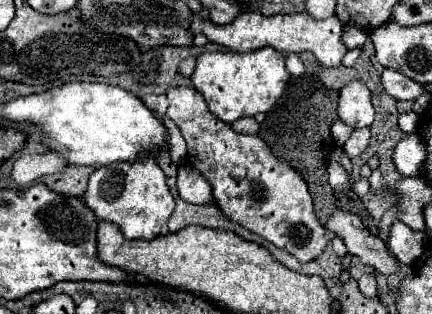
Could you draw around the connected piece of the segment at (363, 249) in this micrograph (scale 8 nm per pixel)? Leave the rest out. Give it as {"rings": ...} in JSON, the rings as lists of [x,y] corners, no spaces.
{"rings":[[[336,210],[332,214],[332,218],[328,220],[328,230],[344,240],[350,254],[358,256],[364,264],[376,268],[380,274],[390,276],[390,274],[398,272],[400,264],[398,264],[396,256],[390,254],[388,246],[378,236],[372,236],[364,228],[364,224],[360,222],[358,216]]]}

